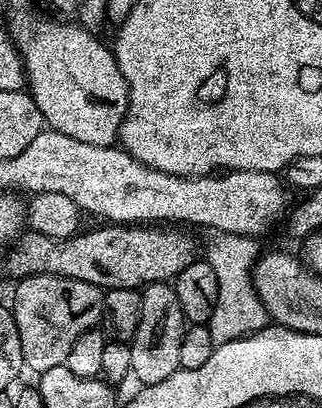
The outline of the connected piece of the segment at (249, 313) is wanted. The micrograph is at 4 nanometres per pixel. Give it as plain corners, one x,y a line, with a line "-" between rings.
215,233
207,245
205,260
217,271
217,307
209,322
216,345
224,345
248,333
265,329
269,318
261,299
255,293
253,266
260,256
259,241
253,237
238,237
236,233

